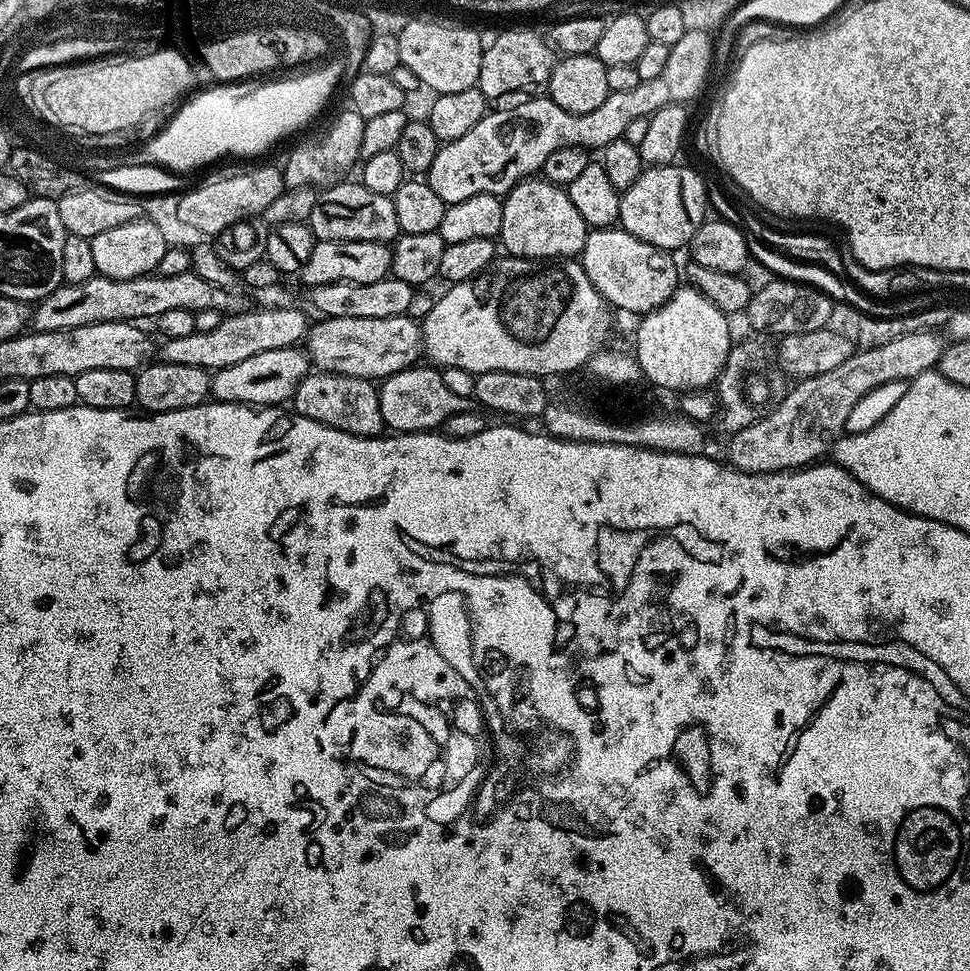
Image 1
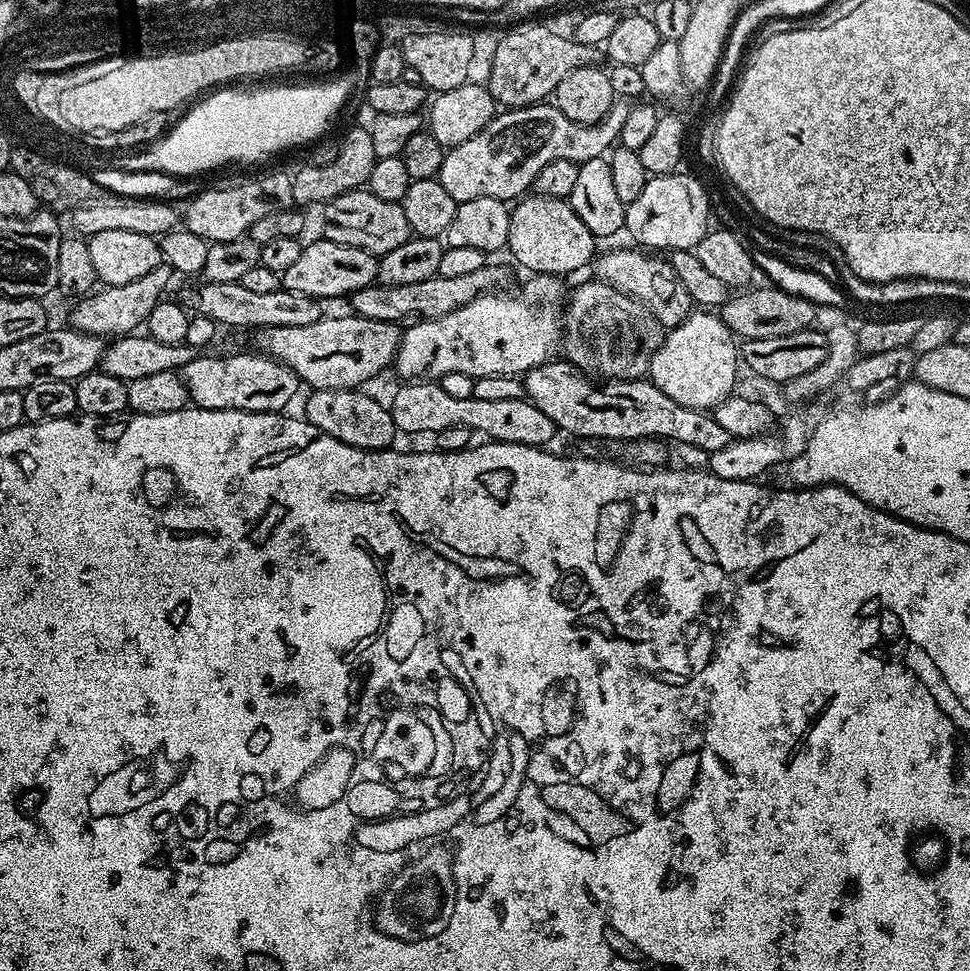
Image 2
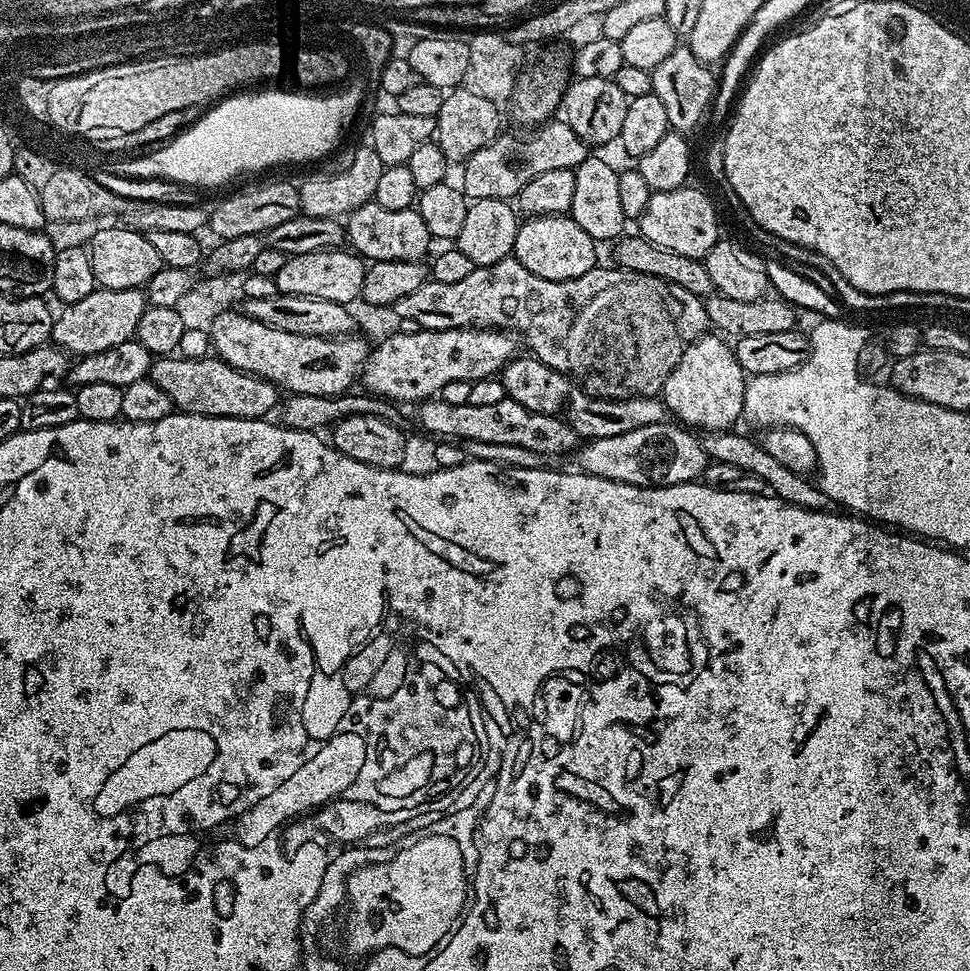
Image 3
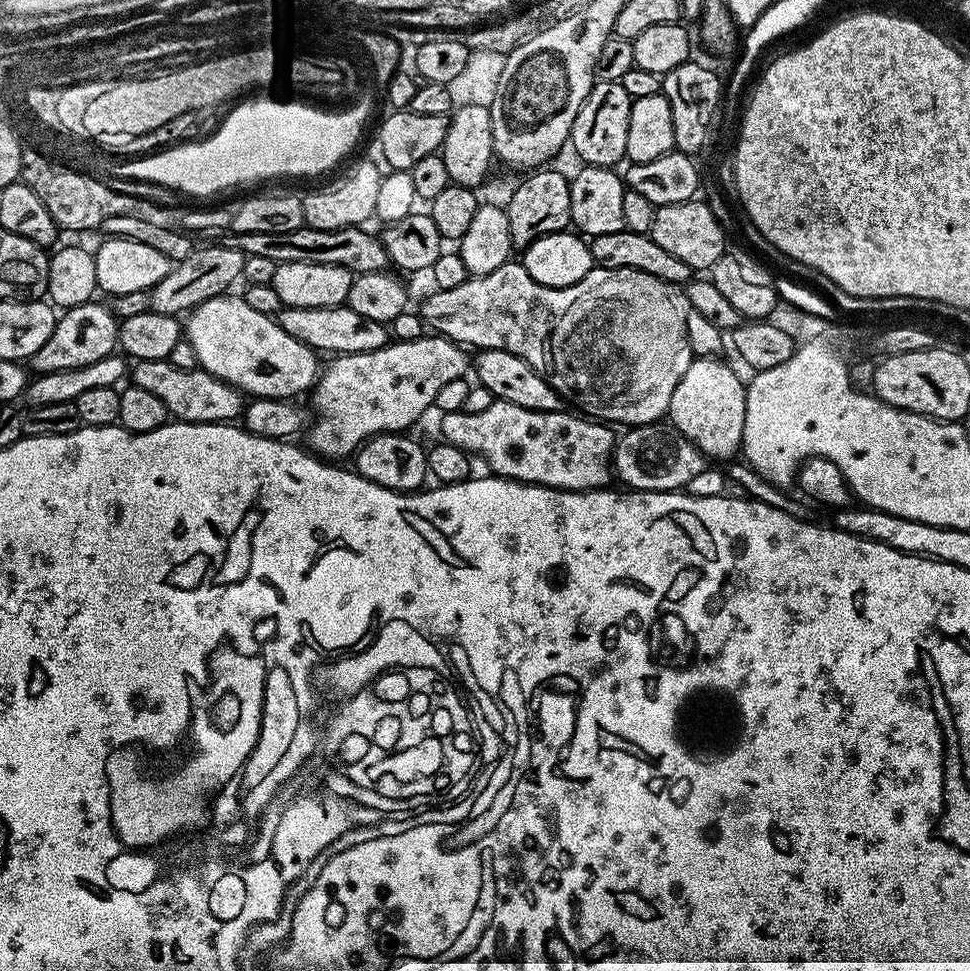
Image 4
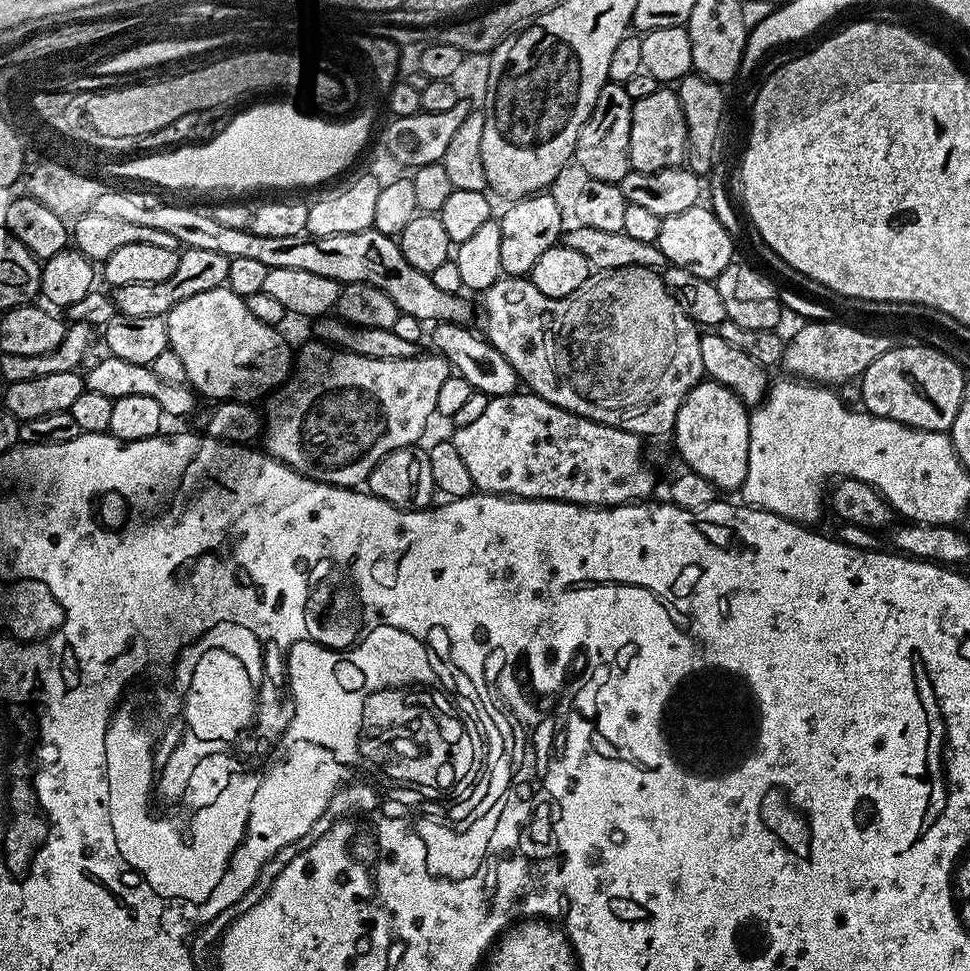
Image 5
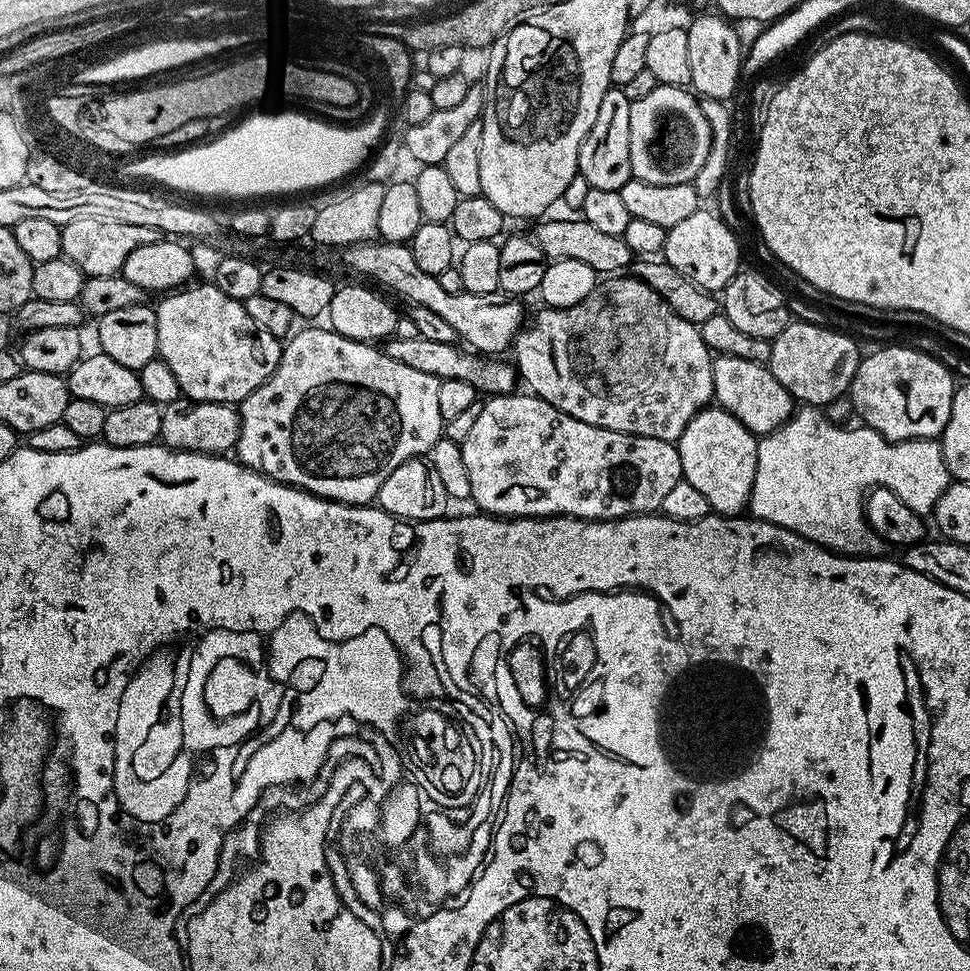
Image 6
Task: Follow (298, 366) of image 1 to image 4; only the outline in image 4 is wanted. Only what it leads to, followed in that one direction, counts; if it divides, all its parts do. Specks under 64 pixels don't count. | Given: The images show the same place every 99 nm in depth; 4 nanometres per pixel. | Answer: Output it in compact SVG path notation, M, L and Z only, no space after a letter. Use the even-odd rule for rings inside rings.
M137 360L130 372L135 387L150 390L168 407L169 417L186 424L227 424L241 419L246 403L245 393L232 384L214 378L203 368L178 370L166 360Z

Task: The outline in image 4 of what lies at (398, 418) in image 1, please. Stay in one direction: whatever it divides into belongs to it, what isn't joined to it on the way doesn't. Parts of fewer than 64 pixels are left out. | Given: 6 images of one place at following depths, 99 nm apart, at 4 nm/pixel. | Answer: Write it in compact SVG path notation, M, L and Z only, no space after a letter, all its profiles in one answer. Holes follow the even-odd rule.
M493 399L492 404L478 414L470 414L463 410L443 413L439 417L440 432L447 443L458 446L473 457L481 456L492 467L489 469L495 475L505 476L507 480L561 488L564 492L595 492L607 489L611 485L608 483L614 480L613 452L618 439L617 433L612 433L615 431L607 423L567 411L526 410L526 406L514 406L514 402Z

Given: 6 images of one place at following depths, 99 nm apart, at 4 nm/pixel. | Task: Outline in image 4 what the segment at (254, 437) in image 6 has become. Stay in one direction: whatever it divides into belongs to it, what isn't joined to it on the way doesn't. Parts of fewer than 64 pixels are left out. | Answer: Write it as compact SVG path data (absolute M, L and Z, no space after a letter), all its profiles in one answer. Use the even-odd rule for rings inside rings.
M425 334L417 340L389 342L382 350L329 359L332 361L319 373L310 392L314 419L306 437L312 443L311 451L321 458L340 462L343 456L351 457L372 436L408 430L427 408L435 405L438 390L446 382L459 380L467 368L469 371L467 354L447 336Z

